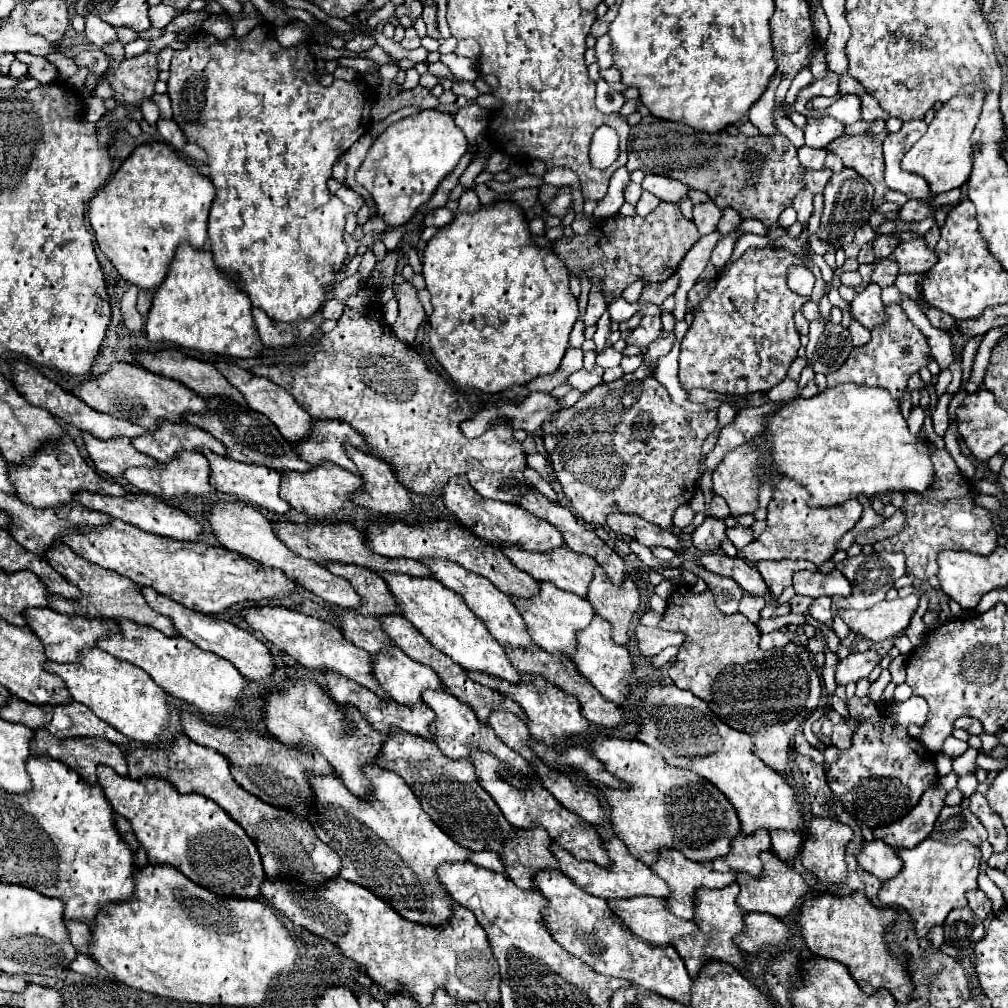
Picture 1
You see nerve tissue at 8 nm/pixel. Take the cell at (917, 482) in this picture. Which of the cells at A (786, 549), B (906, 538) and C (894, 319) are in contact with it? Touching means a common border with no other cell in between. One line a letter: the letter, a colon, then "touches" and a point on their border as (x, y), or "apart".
A: touches (808, 495)
B: touches (932, 474)
C: touches (866, 386)

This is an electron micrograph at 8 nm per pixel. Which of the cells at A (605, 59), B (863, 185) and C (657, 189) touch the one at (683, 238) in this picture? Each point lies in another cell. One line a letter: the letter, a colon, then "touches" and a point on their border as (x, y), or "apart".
A: apart
B: apart
C: touches (669, 201)

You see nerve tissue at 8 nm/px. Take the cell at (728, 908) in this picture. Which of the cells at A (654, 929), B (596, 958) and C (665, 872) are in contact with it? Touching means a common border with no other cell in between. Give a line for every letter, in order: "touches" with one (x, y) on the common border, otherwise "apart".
A: touches (687, 935)
B: touches (682, 960)
C: touches (695, 897)

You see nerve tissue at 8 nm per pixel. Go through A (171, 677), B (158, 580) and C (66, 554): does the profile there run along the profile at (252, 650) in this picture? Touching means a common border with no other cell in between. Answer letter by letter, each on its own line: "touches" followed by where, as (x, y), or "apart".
A: touches (214, 654)
B: touches (176, 601)
C: touches (156, 611)

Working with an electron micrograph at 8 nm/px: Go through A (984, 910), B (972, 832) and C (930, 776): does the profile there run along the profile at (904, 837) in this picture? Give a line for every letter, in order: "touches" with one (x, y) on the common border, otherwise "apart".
A: apart
B: touches (935, 822)
C: touches (909, 812)

